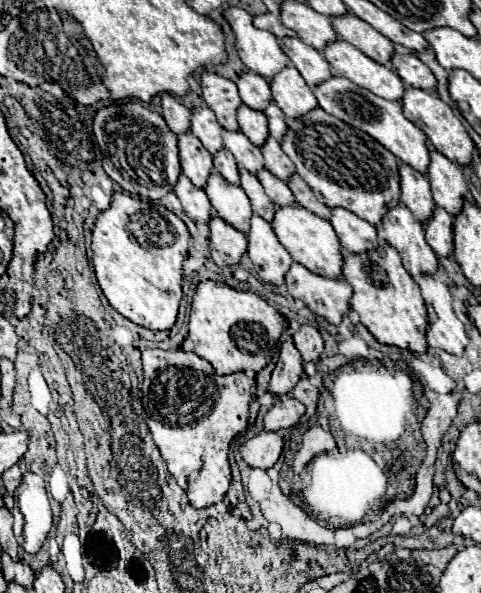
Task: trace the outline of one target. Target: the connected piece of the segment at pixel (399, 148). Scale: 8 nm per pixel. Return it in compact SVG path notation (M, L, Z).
M333 76L327 82L315 86L313 94L315 94L319 106L327 114L343 120L345 124L349 124L353 128L359 128L359 130L367 132L381 146L385 146L393 156L397 156L403 164L415 168L421 174L427 174L427 168L429 168L427 136L421 132L421 128L417 128L411 120L407 120L403 116L401 102L389 102L385 98L379 98L373 92L369 92L365 88L359 88L357 84L353 84L351 80L347 80L343 76Z

